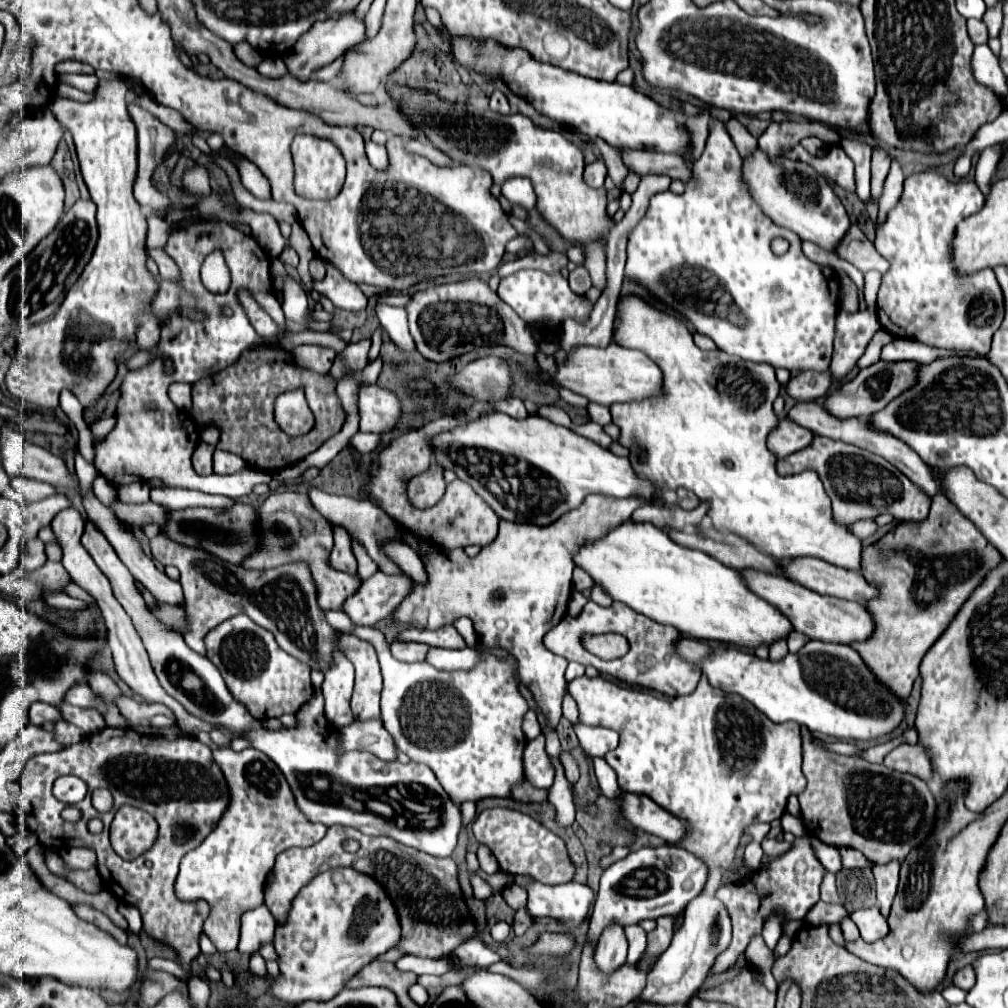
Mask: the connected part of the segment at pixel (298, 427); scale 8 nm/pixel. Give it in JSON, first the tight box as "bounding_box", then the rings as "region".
{"bounding_box":[275,389,313,437],"region":[[[301,389],[291,391],[291,393],[283,393],[277,397],[275,419],[277,419],[279,427],[291,437],[303,435],[311,429],[313,413],[307,407],[307,401],[305,401]]]}

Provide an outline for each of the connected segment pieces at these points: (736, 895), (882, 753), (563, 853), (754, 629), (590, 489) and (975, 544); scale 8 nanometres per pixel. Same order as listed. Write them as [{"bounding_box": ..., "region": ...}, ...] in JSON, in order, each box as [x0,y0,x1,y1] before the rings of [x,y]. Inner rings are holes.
[{"bounding_box":[711,835,823,973],"region":[[[807,835],[795,839],[793,849],[789,849],[785,855],[771,859],[769,869],[753,873],[743,883],[729,883],[717,891],[717,897],[727,905],[731,921],[733,921],[733,941],[727,947],[727,951],[715,961],[711,973],[721,973],[727,967],[735,965],[739,955],[745,953],[747,943],[751,935],[761,933],[765,919],[769,917],[771,911],[779,909],[783,911],[783,919],[803,919],[807,911],[819,901],[819,885],[823,879],[823,865],[817,861]]]},{"bounding_box":[861,735,903,764],"region":[[[900,735],[896,738],[890,739],[886,743],[878,744],[874,747],[869,748],[869,750],[861,751],[861,758],[869,761],[870,763],[881,764],[884,757],[900,743],[903,742],[903,736]]]},{"bounding_box":[473,807,575,885],"region":[[[501,807],[485,809],[473,823],[473,835],[479,843],[487,845],[493,851],[493,855],[499,861],[499,867],[507,873],[513,875],[529,873],[545,885],[567,883],[575,875],[575,865],[569,859],[565,841],[521,811],[501,809]]]},{"bounding_box":[573,519,793,649],"region":[[[631,519],[623,521],[621,525],[617,525],[603,537],[583,543],[583,547],[579,547],[577,553],[573,555],[573,561],[577,567],[581,567],[585,573],[589,573],[593,577],[593,581],[599,583],[601,589],[613,601],[621,601],[627,607],[631,607],[633,611],[637,611],[657,623],[673,625],[685,637],[719,641],[719,643],[727,643],[727,645],[755,649],[761,643],[771,645],[777,639],[787,639],[789,631],[793,631],[793,625],[789,623],[789,619],[783,617],[765,599],[755,597],[755,593],[751,593],[747,589],[747,585],[739,577],[739,573],[735,573],[735,569],[719,563],[717,559],[713,559],[711,555],[707,555],[703,551],[687,549],[687,547],[671,541],[671,537],[667,537],[667,533],[663,533],[663,529],[655,529],[655,525],[651,525],[651,523],[635,525],[635,521],[631,521]]]},{"bounding_box":[433,411,653,525],"region":[[[497,411],[487,413],[479,421],[467,421],[459,429],[439,433],[433,457],[443,469],[455,471],[461,481],[469,483],[507,521],[551,525],[563,513],[579,507],[589,493],[613,497],[653,495],[651,483],[637,479],[629,459],[617,457],[595,441],[539,415],[513,419]],[[523,471],[527,471],[527,477]]]},{"bounding_box":[851,493,999,697],"region":[[[941,493],[931,499],[931,513],[925,521],[899,523],[877,543],[863,547],[863,561],[859,571],[863,573],[865,581],[871,581],[871,585],[879,589],[879,597],[867,603],[867,611],[871,617],[875,617],[875,633],[871,633],[867,641],[859,641],[859,645],[851,647],[863,655],[863,661],[871,665],[875,677],[879,677],[879,681],[883,681],[883,685],[887,685],[895,697],[909,697],[913,681],[919,677],[921,659],[953,621],[955,613],[967,601],[973,589],[983,581],[987,569],[995,567],[999,561],[999,551],[987,543],[981,531]]]}]

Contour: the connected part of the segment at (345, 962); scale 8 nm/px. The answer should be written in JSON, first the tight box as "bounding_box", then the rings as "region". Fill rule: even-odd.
{"bounding_box":[265,867,401,1005],"region":[[[351,867],[329,869],[311,879],[291,901],[291,913],[287,921],[275,927],[273,947],[277,951],[279,975],[265,975],[267,993],[273,997],[297,1005],[301,1001],[329,1001],[373,959],[399,945],[401,929],[399,917],[395,917],[395,905],[387,897],[379,881],[371,881],[367,873],[355,873]],[[361,903],[361,911],[369,913],[367,935],[359,937],[353,929],[355,911]]]}

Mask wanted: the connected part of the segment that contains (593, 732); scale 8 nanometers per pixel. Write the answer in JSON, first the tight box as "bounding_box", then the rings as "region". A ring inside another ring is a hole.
{"bounding_box":[573,725,619,757],"region":[[[573,725],[579,745],[591,757],[603,757],[607,751],[615,749],[619,743],[619,733],[607,727],[589,727],[589,725]]]}

